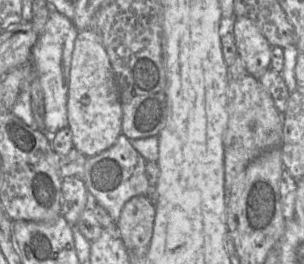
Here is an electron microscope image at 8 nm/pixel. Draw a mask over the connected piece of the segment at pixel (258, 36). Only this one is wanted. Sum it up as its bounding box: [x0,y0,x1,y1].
[232,16,272,78]

